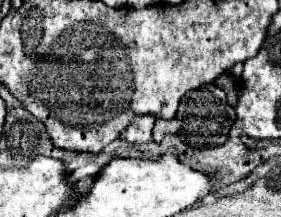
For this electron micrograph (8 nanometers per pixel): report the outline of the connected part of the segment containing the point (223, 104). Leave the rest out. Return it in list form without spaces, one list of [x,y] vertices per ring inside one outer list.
[[[208,83],[208,85],[202,85],[200,89],[188,91],[182,97],[174,119],[168,119],[168,121],[156,119],[154,141],[162,141],[166,133],[178,133],[192,147],[200,147],[200,149],[214,147],[214,145],[222,145],[228,139],[228,131],[234,125],[234,121],[236,121],[234,107],[228,103],[224,91],[216,83]]]

